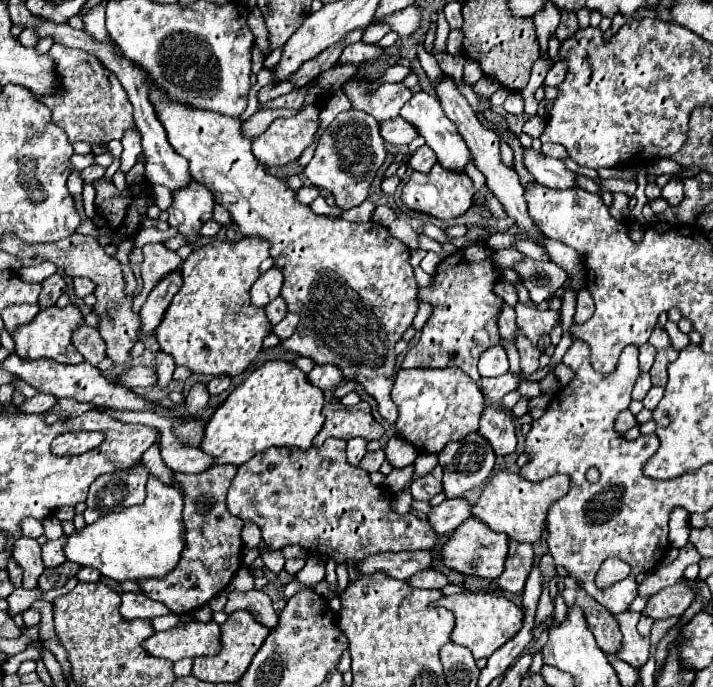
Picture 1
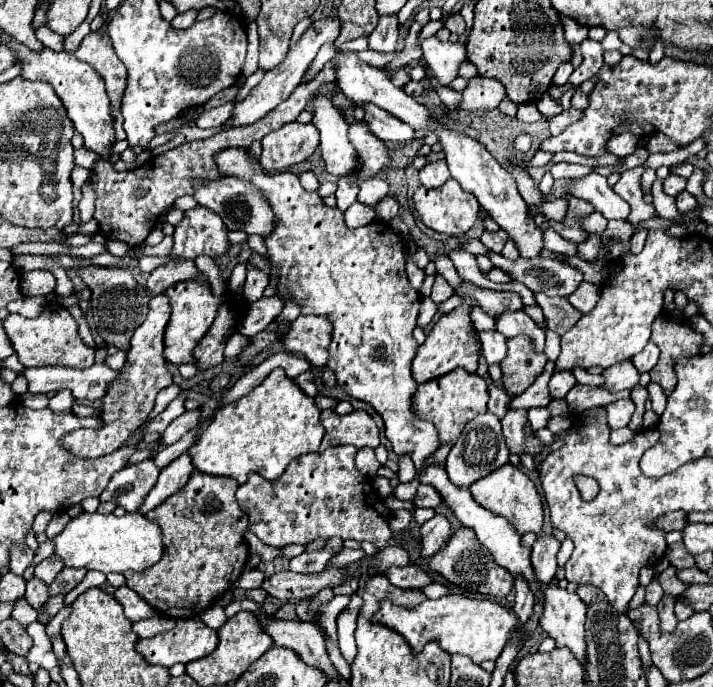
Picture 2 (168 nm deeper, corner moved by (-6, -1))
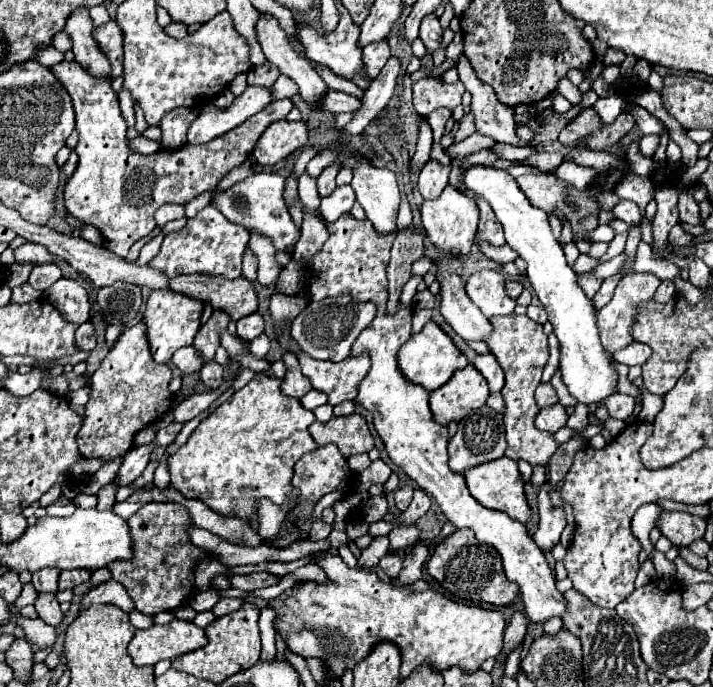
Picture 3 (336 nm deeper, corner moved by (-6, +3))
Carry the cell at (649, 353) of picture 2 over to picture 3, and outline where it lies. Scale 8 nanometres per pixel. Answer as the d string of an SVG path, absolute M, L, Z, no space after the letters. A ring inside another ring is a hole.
M634 340L634 342L630 342L630 346L618 350L618 354L614 354L614 360L618 364L626 364L626 366L642 366L650 358L650 354L652 354L650 346Z

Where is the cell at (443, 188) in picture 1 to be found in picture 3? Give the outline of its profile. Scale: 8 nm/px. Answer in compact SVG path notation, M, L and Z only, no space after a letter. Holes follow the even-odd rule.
M446 186L446 190L436 200L426 200L420 208L422 214L422 226L428 234L428 240L442 252L450 256L466 256L474 244L476 228L478 228L478 208L472 198L464 196L452 186Z

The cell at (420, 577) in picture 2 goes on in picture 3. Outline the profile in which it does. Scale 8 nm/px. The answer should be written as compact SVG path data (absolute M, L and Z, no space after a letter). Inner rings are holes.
M386 554L380 562L378 562L378 568L382 568L392 580L400 574L402 570L402 558L398 554Z

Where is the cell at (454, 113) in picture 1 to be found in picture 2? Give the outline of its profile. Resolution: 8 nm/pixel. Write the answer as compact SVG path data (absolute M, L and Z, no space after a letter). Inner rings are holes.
M434 36L422 44L424 58L442 86L450 86L458 78L458 68L466 60L462 42L440 42Z

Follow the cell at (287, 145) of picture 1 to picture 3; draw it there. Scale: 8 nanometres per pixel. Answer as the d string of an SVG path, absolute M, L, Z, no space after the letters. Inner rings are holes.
M280 120L270 124L266 132L262 132L262 138L256 142L252 150L252 158L262 166L276 164L288 158L298 148L306 146L306 140L308 140L308 128L302 120L300 122Z

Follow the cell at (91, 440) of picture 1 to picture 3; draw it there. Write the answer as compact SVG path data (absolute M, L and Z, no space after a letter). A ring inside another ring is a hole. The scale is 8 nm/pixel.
M136 324L134 328L120 334L114 348L108 352L100 368L90 378L90 400L86 404L86 416L84 424L78 432L78 450L84 458L102 458L104 462L110 462L114 458L122 458L128 454L128 450L134 448L134 436L158 422L170 408L172 408L172 392L168 390L168 382L172 380L172 372L168 364L156 364L152 360L148 342L146 342L146 328L142 324Z

